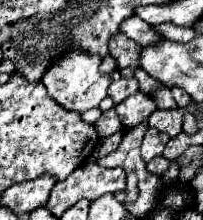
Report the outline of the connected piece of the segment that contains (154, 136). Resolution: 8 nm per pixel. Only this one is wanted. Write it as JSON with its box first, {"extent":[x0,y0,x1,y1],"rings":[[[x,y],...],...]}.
{"extent":[140,128,170,162],"rings":[[[148,128],[146,136],[144,136],[144,140],[142,140],[142,146],[140,146],[142,160],[144,160],[144,162],[148,162],[148,160],[152,160],[154,156],[162,154],[162,150],[164,150],[164,146],[166,146],[166,142],[168,142],[168,140],[170,140],[170,136],[168,136],[168,134],[158,132],[156,128]]]}

